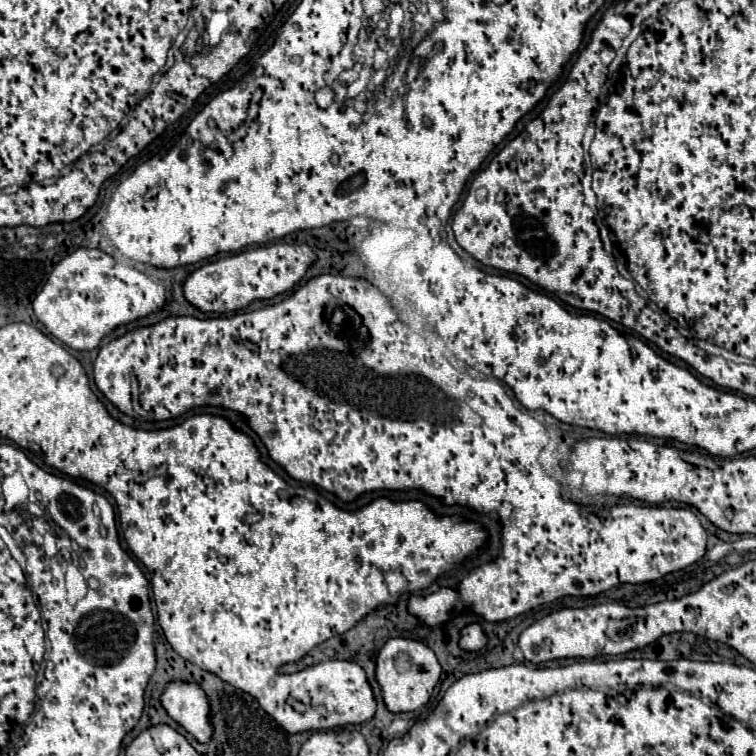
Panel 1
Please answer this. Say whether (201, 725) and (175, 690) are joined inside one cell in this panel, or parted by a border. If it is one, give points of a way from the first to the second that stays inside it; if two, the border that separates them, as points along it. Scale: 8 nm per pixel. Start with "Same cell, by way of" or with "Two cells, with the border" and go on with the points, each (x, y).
Same cell, by way of (187, 703)

